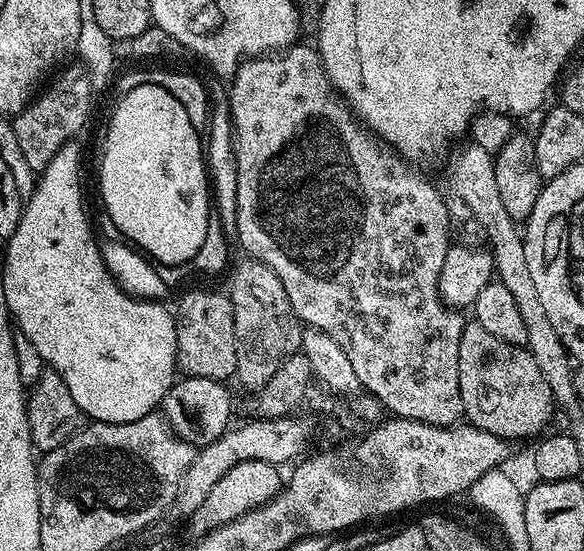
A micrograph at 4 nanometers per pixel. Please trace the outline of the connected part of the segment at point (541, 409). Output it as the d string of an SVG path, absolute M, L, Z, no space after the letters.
M473 321L467 322L460 337L460 397L465 418L473 426L507 441L526 439L529 435L541 436L547 430L546 422L553 417L554 410L556 411L552 389L548 389L548 381L544 381L529 350L508 341L500 341L500 337L492 337L492 333L484 329L484 325Z

